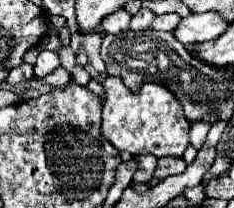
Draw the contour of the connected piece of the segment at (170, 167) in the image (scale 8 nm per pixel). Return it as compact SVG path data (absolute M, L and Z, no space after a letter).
M163 157L159 159L157 163L157 169L155 169L155 177L157 179L165 179L169 175L179 175L187 169L187 161L183 157Z

